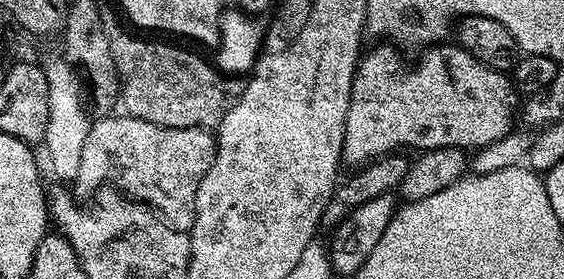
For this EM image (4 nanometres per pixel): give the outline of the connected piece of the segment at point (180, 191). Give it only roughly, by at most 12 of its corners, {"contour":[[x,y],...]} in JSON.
{"contour":[[88,127],[74,191],[114,186],[190,233],[206,128]]}

